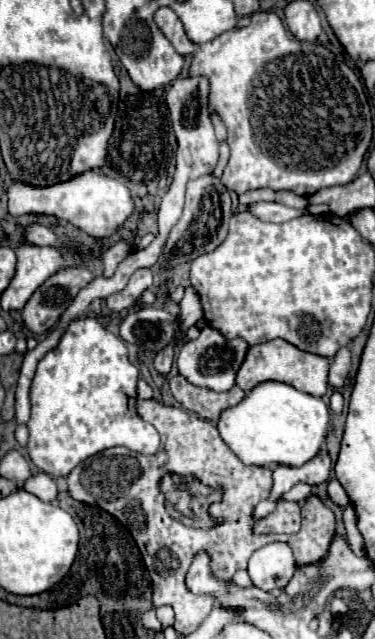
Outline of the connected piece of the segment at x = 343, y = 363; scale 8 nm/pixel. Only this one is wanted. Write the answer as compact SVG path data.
M341 348L335 358L331 360L331 370L329 370L329 386L331 388L341 388L345 384L345 378L349 376L351 368L351 352L349 348Z

